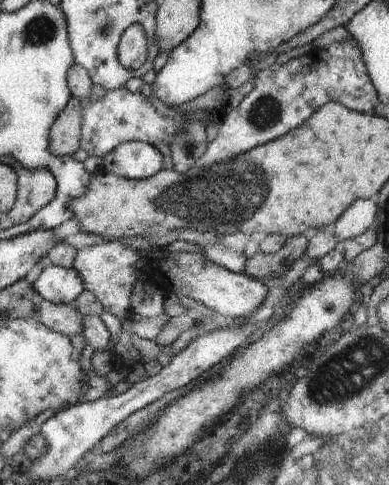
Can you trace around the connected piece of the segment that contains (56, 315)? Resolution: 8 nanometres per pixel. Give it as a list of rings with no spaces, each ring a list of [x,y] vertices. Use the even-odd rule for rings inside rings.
[[[43,299],[38,300],[33,313],[33,319],[69,338],[83,333],[83,317],[73,304],[54,304]]]

